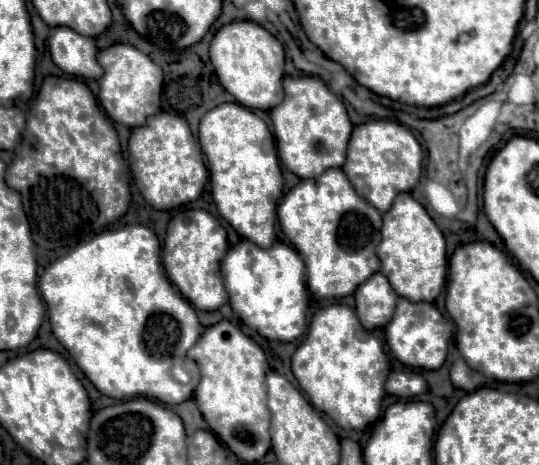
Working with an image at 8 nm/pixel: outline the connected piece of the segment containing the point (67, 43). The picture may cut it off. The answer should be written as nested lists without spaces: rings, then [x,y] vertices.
[[[54,27],[50,29],[48,43],[52,61],[64,73],[82,79],[100,79],[104,75],[96,61],[98,47],[92,37],[84,37],[68,27]]]

